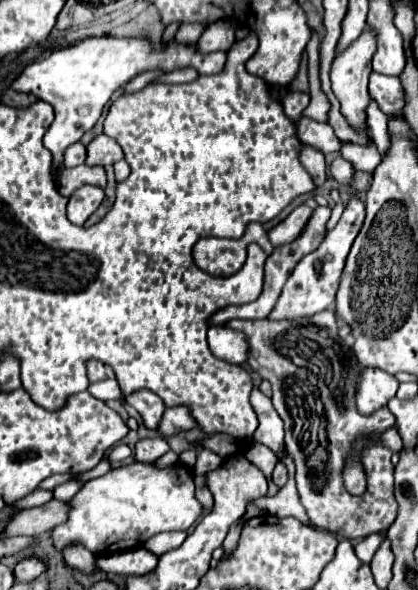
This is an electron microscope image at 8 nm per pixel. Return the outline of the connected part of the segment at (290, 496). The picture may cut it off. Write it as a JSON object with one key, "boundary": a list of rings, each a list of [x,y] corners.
{"boundary":[[[291,457],[282,459],[281,462],[287,467],[289,479],[285,487],[279,489],[279,493],[275,497],[263,497],[254,500],[254,505],[259,505],[261,509],[267,509],[271,515],[277,517],[297,517],[301,519],[305,525],[311,525],[311,519],[305,511],[305,507],[299,501],[299,493],[295,489],[295,464],[291,461]]]}

